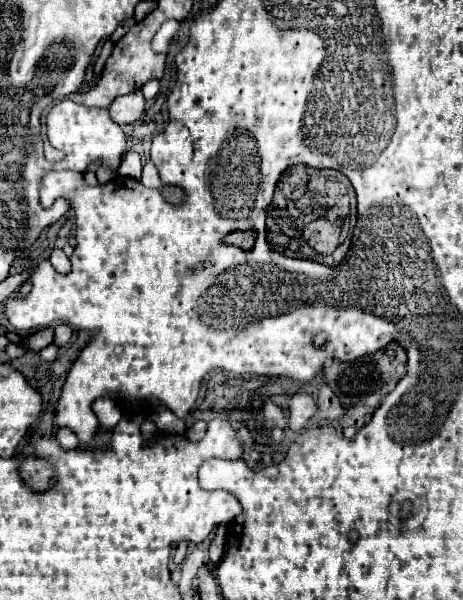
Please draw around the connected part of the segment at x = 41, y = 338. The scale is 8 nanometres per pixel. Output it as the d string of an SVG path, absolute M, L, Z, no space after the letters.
M48 327L48 329L42 329L42 331L34 333L34 335L26 341L26 347L28 347L30 351L38 353L38 351L42 351L44 347L48 347L52 341L54 341L54 329Z

